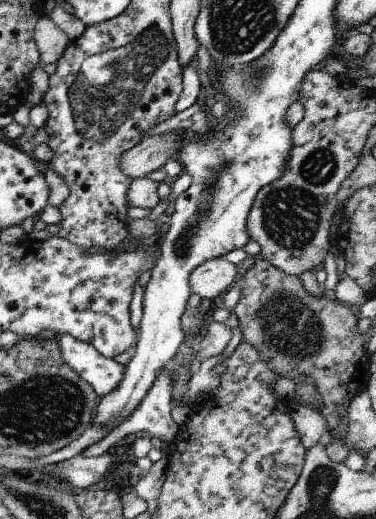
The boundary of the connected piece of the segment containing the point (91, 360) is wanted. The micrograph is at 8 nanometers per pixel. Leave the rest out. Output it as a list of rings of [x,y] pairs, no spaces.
[[[69,334],[59,336],[60,356],[63,362],[79,374],[97,397],[109,394],[125,372],[125,366],[99,354],[89,342],[75,340]]]

